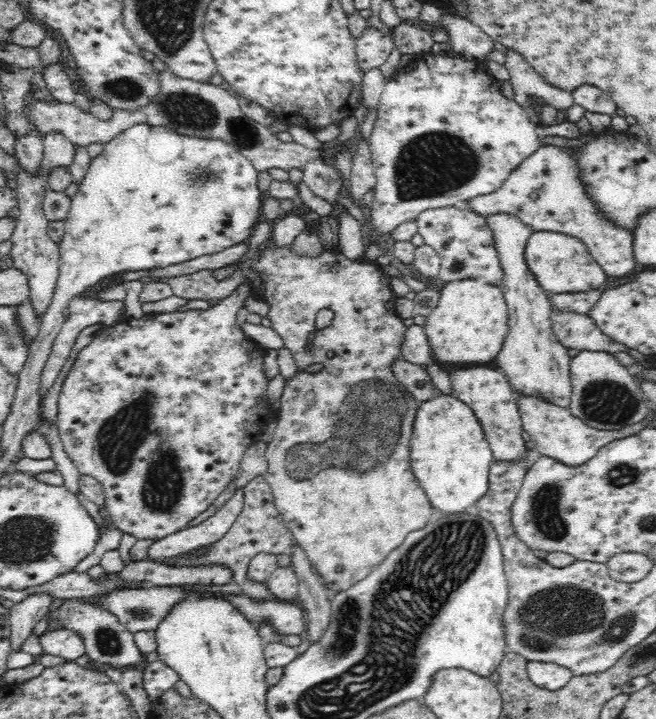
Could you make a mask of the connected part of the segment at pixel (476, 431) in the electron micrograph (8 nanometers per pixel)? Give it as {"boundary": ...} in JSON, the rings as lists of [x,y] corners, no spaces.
{"boundary":[[[439,395],[419,403],[408,461],[413,475],[424,490],[434,511],[464,513],[488,492],[492,451],[473,411],[453,395]]]}

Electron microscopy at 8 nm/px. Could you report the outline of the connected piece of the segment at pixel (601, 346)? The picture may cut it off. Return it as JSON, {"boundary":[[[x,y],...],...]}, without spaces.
{"boundary":[[[553,310],[551,316],[556,338],[566,347],[598,352],[627,352],[630,348],[606,336],[585,314]]]}

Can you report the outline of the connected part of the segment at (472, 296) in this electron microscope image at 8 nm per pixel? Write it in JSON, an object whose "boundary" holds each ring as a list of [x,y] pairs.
{"boundary":[[[474,278],[446,282],[438,306],[428,314],[424,334],[438,364],[483,364],[496,356],[507,333],[507,307],[501,288]]]}

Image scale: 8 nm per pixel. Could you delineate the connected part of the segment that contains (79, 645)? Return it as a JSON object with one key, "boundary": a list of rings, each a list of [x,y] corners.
{"boundary":[[[64,627],[46,631],[40,636],[40,645],[44,653],[61,656],[67,661],[82,662],[86,656],[82,638],[74,630]]]}

